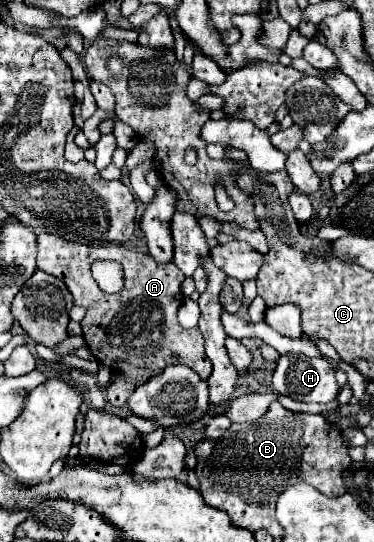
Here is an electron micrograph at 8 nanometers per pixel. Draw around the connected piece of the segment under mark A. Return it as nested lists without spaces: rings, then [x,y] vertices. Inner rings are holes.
[[[39,234],[39,254],[37,254],[37,268],[53,274],[57,278],[61,278],[69,292],[73,294],[73,300],[77,306],[87,308],[87,322],[83,320],[83,338],[91,350],[91,354],[95,356],[97,362],[109,366],[113,370],[113,374],[117,376],[105,390],[107,400],[113,406],[125,406],[127,398],[135,392],[135,388],[139,388],[141,384],[145,384],[147,380],[151,380],[153,376],[161,374],[165,370],[165,366],[169,364],[185,364],[189,366],[193,372],[197,372],[201,376],[201,380],[207,380],[211,374],[211,362],[205,356],[205,348],[203,348],[203,336],[199,330],[183,330],[177,322],[177,310],[183,302],[181,296],[181,282],[185,280],[185,274],[173,264],[157,264],[149,254],[137,252],[137,250],[129,250],[125,246],[119,244],[107,244],[107,246],[87,246],[81,244],[77,240],[67,240],[63,236],[57,234]],[[95,260],[117,260],[123,266],[123,278],[125,278],[125,286],[121,292],[117,294],[105,294],[101,292],[101,288],[97,286],[97,282],[91,276],[91,264]]]

